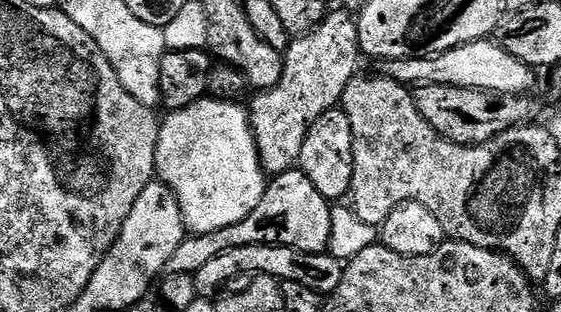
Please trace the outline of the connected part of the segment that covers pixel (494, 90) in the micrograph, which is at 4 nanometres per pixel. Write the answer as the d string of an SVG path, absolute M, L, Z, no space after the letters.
M481 38L479 42L460 44L456 48L448 48L448 52L432 58L405 58L391 62L378 62L376 68L379 75L390 78L407 88L417 88L428 84L440 84L452 88L468 88L483 90L489 94L513 94L526 96L534 86L535 71L525 66L512 52L508 52L501 41Z

